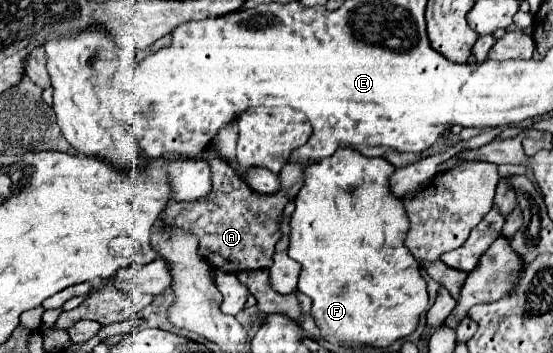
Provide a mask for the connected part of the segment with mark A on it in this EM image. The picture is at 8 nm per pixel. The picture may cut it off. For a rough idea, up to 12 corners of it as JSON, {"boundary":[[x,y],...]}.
{"boundary":[[209,146],[213,188],[167,226],[191,228],[227,272],[271,266],[281,214],[315,160],[287,162],[283,194],[255,194]]}

